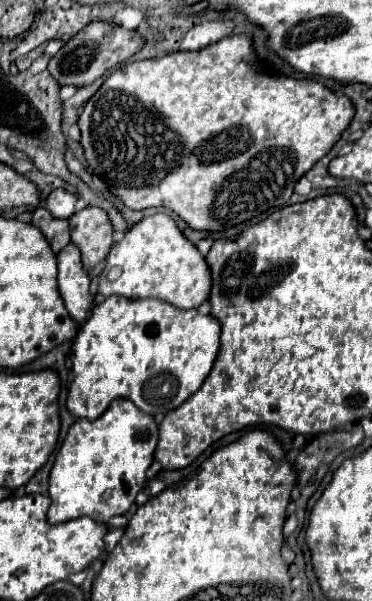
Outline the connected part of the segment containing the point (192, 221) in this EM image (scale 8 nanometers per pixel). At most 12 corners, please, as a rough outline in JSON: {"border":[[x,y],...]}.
{"border":[[250,36],[112,72],[88,168],[220,232],[288,204],[354,106]]}

